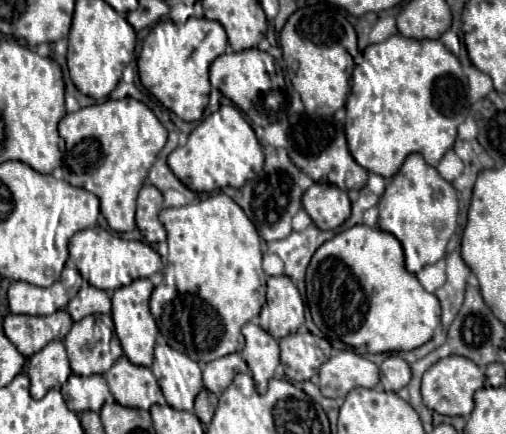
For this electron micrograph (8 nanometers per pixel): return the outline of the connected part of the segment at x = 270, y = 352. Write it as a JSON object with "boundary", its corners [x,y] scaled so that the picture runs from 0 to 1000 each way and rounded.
{"boundary":[[[486,744],[478,753],[478,772],[486,776],[486,795],[474,818],[498,855],[498,873],[506,882],[510,906],[522,910],[530,896],[530,878],[538,873],[553,836],[549,786],[506,744]]]}

